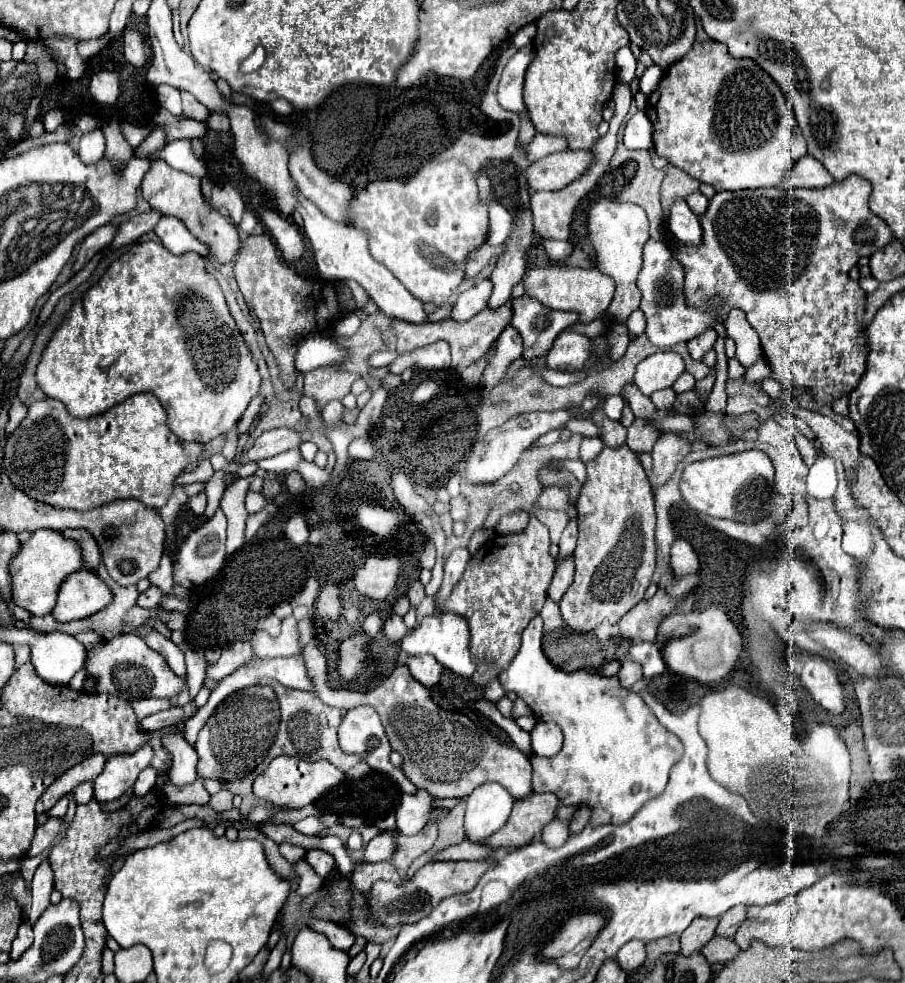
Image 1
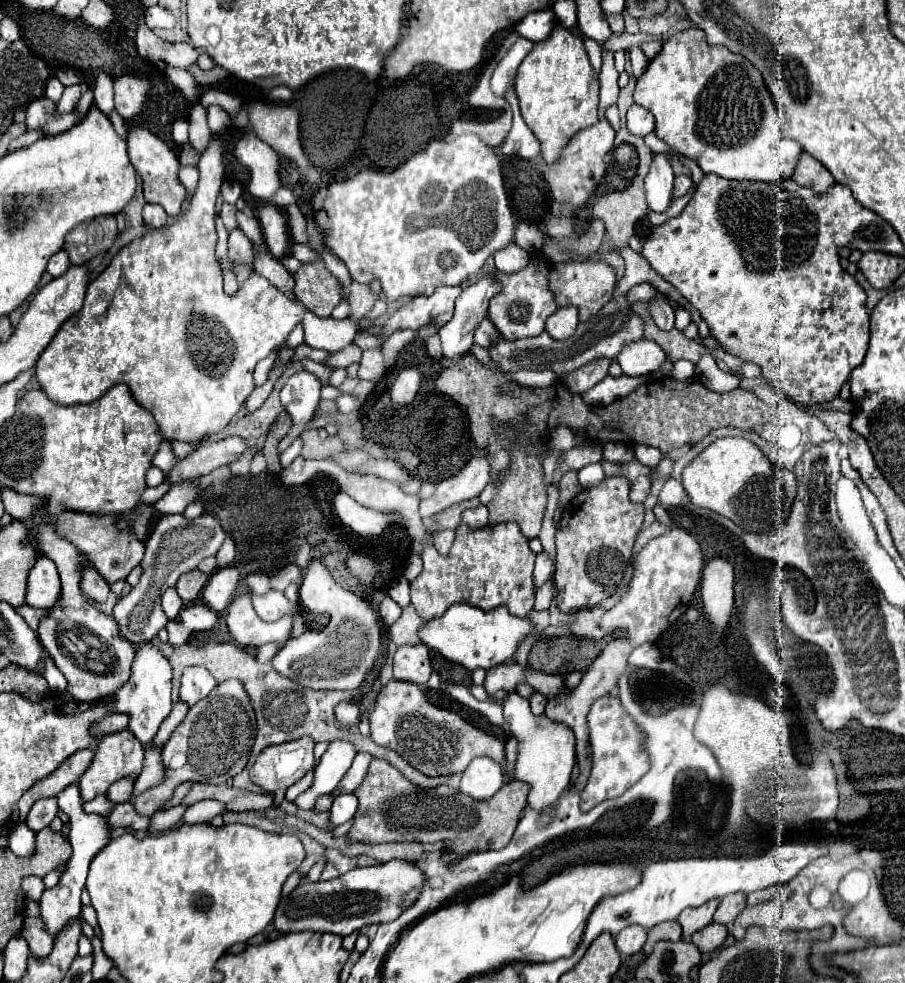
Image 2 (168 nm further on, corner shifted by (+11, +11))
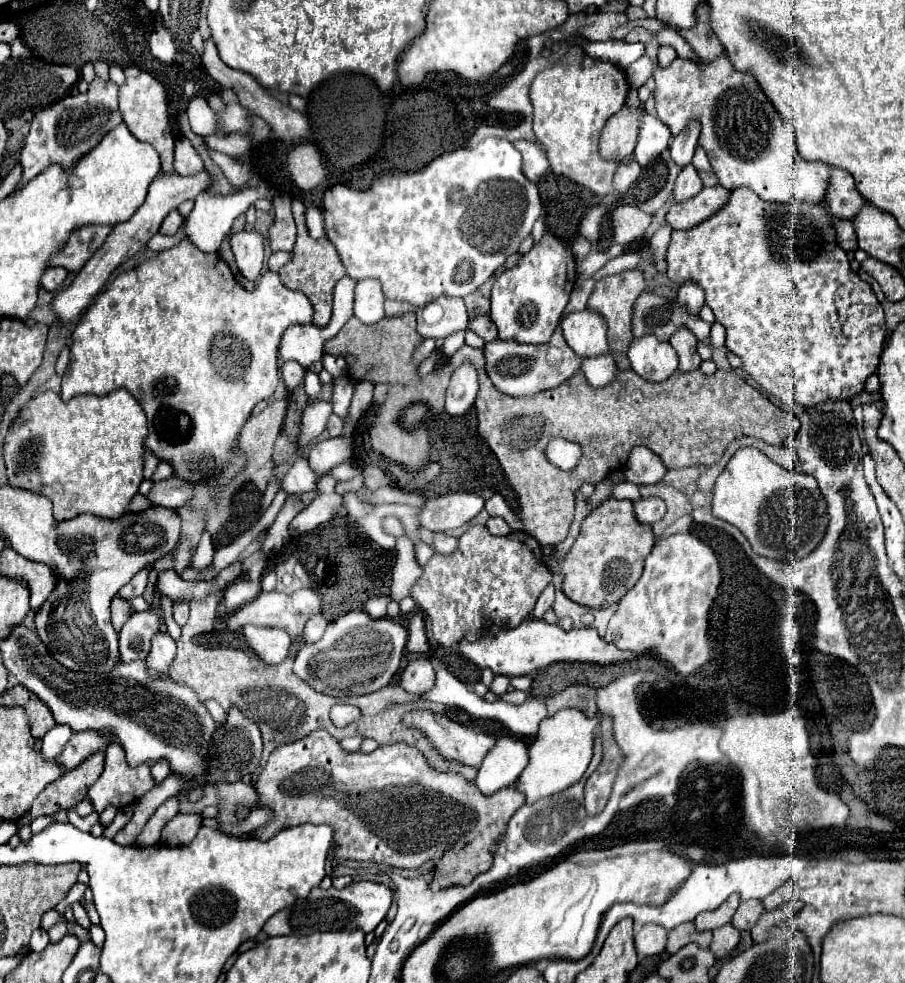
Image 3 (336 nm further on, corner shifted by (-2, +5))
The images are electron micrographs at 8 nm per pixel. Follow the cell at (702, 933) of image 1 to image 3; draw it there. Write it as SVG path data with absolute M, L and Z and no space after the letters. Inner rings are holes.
M731 895L719 909L715 911L705 911L705 913L699 913L695 917L695 927L699 931L713 931L717 927L723 927L727 923L731 923L731 917L733 913L737 911L737 905L739 905L739 895Z

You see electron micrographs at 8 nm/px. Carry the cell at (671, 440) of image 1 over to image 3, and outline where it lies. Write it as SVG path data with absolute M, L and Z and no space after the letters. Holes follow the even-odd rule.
M641 497L639 501L635 501L635 517L641 523L653 525L663 515L665 515L665 503L663 503L663 499L659 499L659 497Z

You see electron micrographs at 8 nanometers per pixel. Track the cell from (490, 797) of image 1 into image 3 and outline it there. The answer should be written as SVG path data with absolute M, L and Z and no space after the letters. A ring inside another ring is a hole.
M501 737L483 759L475 785L483 795L511 787L527 765L527 745L515 737Z

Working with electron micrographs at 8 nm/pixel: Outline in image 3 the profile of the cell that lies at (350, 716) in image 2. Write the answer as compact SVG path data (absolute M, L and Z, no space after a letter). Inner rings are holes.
M335 705L331 709L331 721L337 725L337 727L345 727L353 721L357 721L361 717L361 711L353 705Z

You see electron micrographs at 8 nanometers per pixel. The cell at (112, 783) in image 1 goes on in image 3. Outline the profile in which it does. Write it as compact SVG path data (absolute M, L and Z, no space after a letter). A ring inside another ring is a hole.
M109 743L109 747L105 749L105 769L101 773L101 777L93 783L93 787L89 789L87 797L91 799L93 807L97 813L103 813L105 807L115 805L117 809L135 803L139 797L143 797L147 791L151 791L155 787L155 779L151 777L151 767L147 763L141 763L137 767L131 767L125 761L125 749L119 743Z

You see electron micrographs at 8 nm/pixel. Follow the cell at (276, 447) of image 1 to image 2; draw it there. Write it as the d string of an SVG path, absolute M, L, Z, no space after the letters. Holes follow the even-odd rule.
M228 437L222 441L204 439L196 451L180 459L168 473L164 473L164 481L168 483L184 483L194 481L210 471L232 463L244 451L244 441L238 437Z

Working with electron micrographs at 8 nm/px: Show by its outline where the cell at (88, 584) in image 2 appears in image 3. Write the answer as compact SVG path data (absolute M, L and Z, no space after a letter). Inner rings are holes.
M119 595L113 597L113 601L111 601L111 623L113 623L115 631L119 631L123 627L123 623L127 621L127 617L131 613L133 613L133 609L131 609L131 605L129 605L127 599L123 599Z

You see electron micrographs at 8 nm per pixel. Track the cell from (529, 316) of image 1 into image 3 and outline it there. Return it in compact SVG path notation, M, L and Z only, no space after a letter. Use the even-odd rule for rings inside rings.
M545 233L541 243L537 243L527 255L523 255L523 259L517 263L517 267L505 269L497 277L497 281L491 289L491 319L495 321L495 325L499 329L499 339L517 341L517 343L533 343L533 345L547 343L569 301L569 293L573 290L575 277L577 277L577 271L575 271L575 259L573 259L571 251L563 243L559 243L551 233Z

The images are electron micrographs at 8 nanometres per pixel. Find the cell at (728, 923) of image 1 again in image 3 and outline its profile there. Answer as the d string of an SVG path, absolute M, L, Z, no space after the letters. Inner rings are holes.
M757 899L741 901L739 907L737 907L737 911L735 911L735 915L733 915L733 921L731 923L739 931L749 931L757 923L761 911L763 911L763 903L761 901L757 901Z

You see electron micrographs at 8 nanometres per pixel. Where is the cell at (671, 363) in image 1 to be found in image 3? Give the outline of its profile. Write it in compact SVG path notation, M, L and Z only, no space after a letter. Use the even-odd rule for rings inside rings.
M651 335L633 339L627 357L631 361L633 371L653 383L665 381L677 369L675 349L669 343L661 343Z

